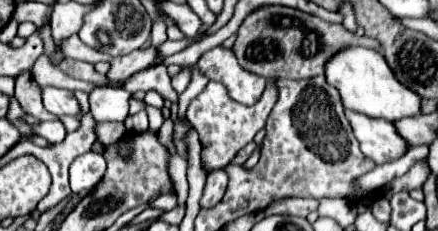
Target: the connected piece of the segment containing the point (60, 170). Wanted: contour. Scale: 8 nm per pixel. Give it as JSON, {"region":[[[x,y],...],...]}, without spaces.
{"region":[[[88,113],[82,117],[80,127],[74,133],[68,133],[62,143],[52,145],[52,147],[34,145],[32,155],[36,159],[40,159],[44,165],[48,165],[48,171],[52,175],[52,187],[50,187],[48,195],[38,203],[40,213],[44,213],[46,209],[50,209],[50,207],[54,207],[60,201],[70,197],[68,169],[76,157],[84,155],[94,145],[94,141],[96,141],[94,139],[94,125],[96,125],[96,121]]]}

